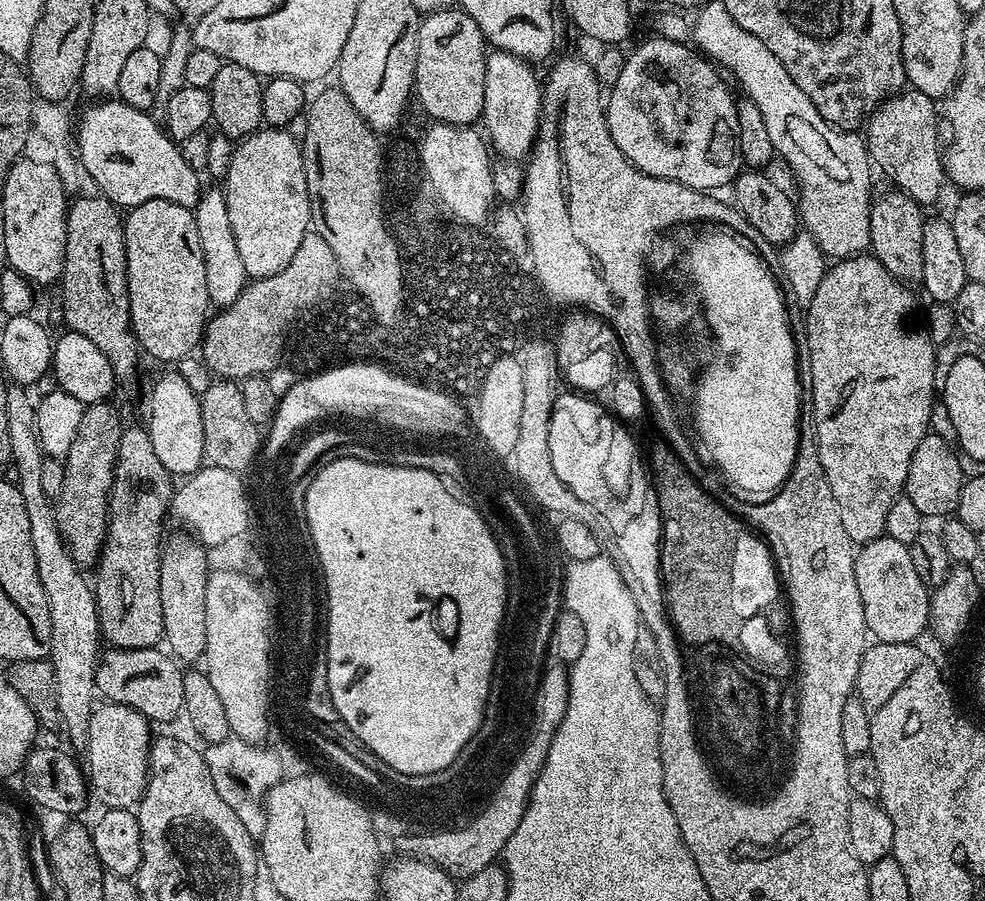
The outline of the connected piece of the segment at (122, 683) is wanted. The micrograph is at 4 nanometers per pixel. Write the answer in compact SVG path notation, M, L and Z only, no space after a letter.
M109 647L107 651L96 665L95 687L101 697L104 695L105 701L130 706L141 712L149 722L172 720L184 712L185 669L167 651L159 647Z

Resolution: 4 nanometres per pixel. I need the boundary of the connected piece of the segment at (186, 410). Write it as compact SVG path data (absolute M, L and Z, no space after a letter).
M168 372L152 388L152 417L146 421L154 454L176 478L187 478L205 463L201 397L184 376Z

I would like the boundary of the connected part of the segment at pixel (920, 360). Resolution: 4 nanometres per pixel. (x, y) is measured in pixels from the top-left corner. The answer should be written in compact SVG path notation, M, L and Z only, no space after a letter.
M871 254L846 256L835 261L836 264L825 271L818 290L814 290L812 299L807 301L808 317L804 320L804 340L808 343L808 376L812 379L812 420L816 430L816 453L822 462L822 470L826 474L826 482L832 491L834 502L838 506L838 514L842 518L842 530L851 538L853 545L863 546L885 535L886 514L890 514L890 506L897 496L904 492L904 483L910 479L914 461L920 451L922 438L929 435L928 423L932 420L932 399L938 396L938 372L936 376L937 349L923 327L916 325L912 311L916 308L916 300L912 297L913 289L903 284L882 262L878 262Z

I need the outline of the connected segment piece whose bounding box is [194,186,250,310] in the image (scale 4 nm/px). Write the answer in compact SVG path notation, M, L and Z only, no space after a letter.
M220 186L212 187L216 188L205 187L203 191L201 191L200 203L196 205L194 209L194 215L196 217L196 225L198 226L198 242L202 246L202 262L206 262L206 290L208 291L208 298L217 309L221 310L228 308L232 303L234 303L235 299L238 298L240 294L242 294L244 288L247 287L247 285L250 283L250 277L248 277L246 274L246 266L242 266L242 257L238 255L238 242L234 242L234 230L230 226L230 210L226 210L226 198L224 197L224 189Z

